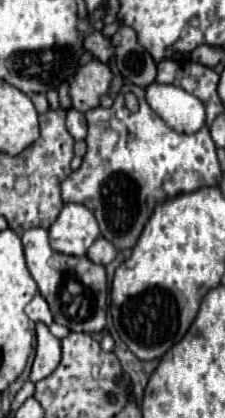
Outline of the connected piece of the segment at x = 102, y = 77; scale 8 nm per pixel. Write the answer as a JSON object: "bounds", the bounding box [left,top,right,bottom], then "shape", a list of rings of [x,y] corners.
{"bounds":[69,59,113,113],"shape":[[[91,59],[89,63],[85,63],[69,89],[69,95],[73,99],[73,109],[85,113],[93,107],[99,107],[101,97],[109,91],[113,73],[109,69],[109,65],[101,63],[99,59]]]}

